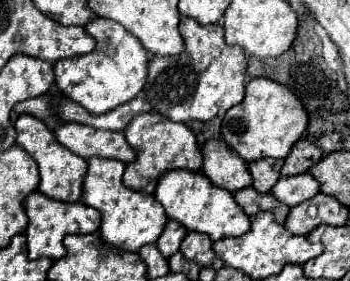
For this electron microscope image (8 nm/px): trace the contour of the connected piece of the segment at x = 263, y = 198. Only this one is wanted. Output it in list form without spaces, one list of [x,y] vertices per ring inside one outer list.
[[[243,187],[239,191],[233,193],[237,205],[243,209],[245,215],[255,215],[257,211],[271,211],[275,215],[275,221],[277,223],[283,223],[287,213],[289,213],[289,207],[279,203],[277,199],[273,199],[269,193],[257,193],[253,191],[253,187]]]

